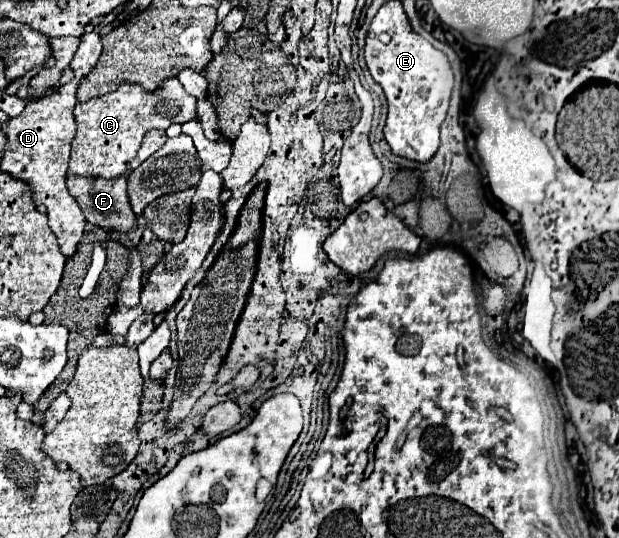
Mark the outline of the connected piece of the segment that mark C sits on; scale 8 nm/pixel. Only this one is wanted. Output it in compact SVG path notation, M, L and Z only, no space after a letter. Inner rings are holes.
M168 78L154 92L144 92L138 84L120 84L116 92L78 102L74 108L78 124L76 138L72 142L72 156L68 174L114 178L126 172L128 160L136 156L144 134L150 128L166 130L170 124L184 124L196 118L196 98L190 96L178 78Z

